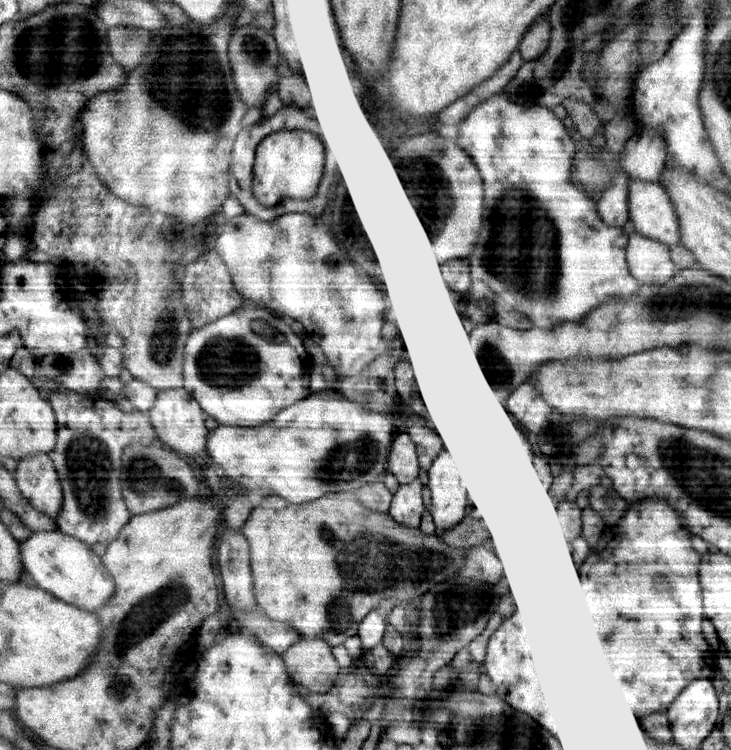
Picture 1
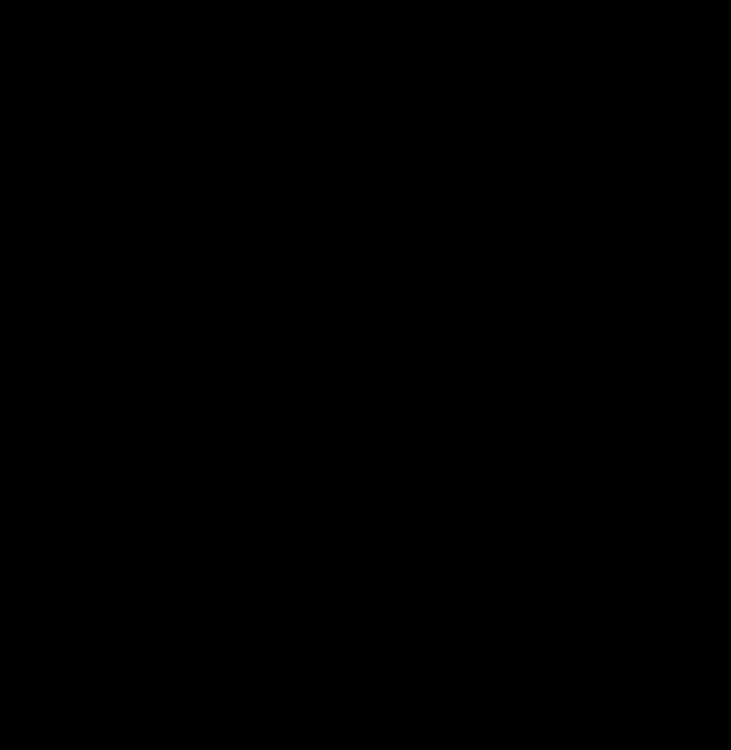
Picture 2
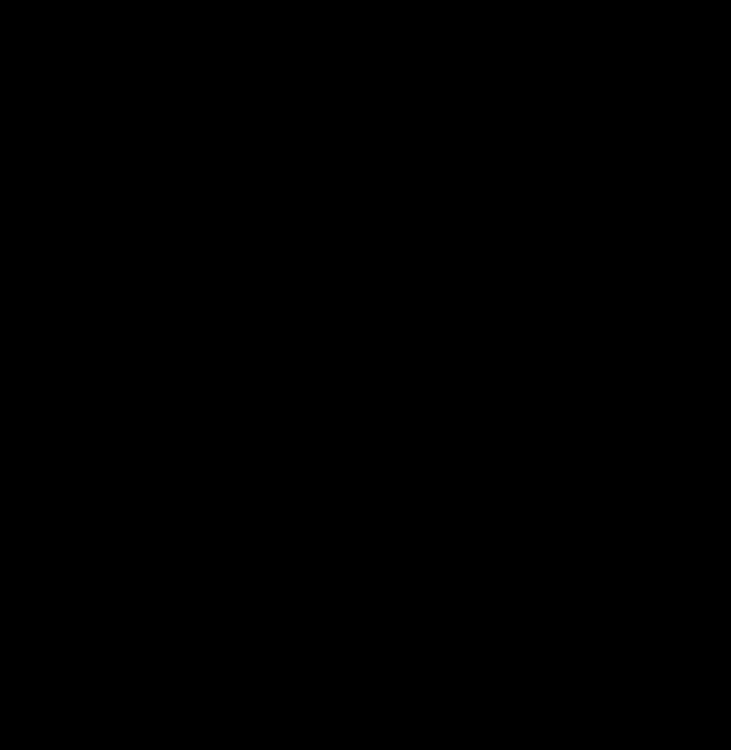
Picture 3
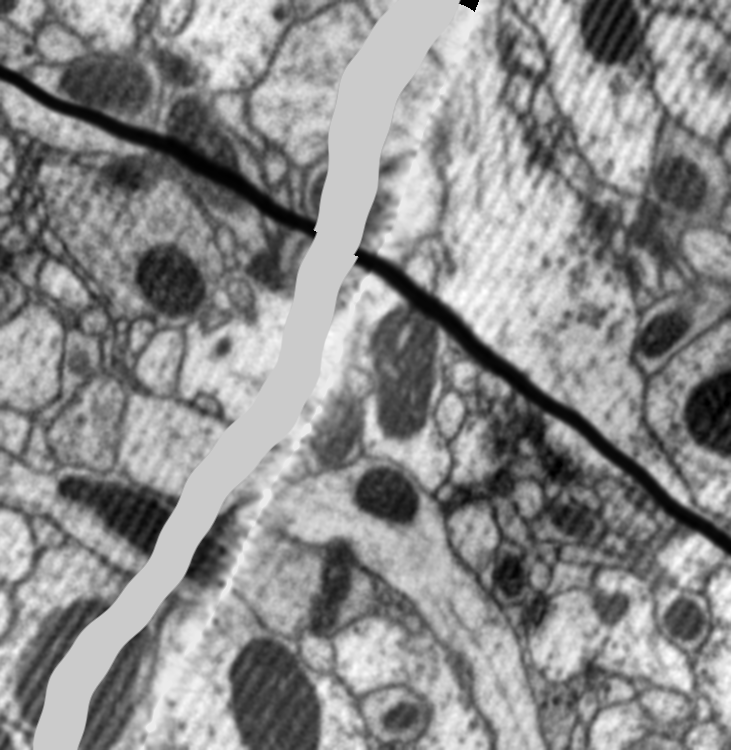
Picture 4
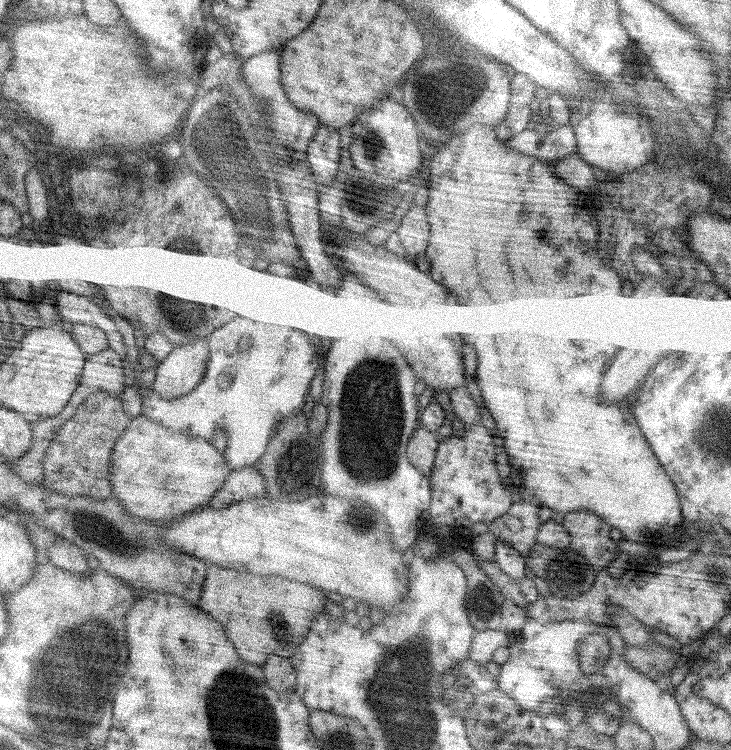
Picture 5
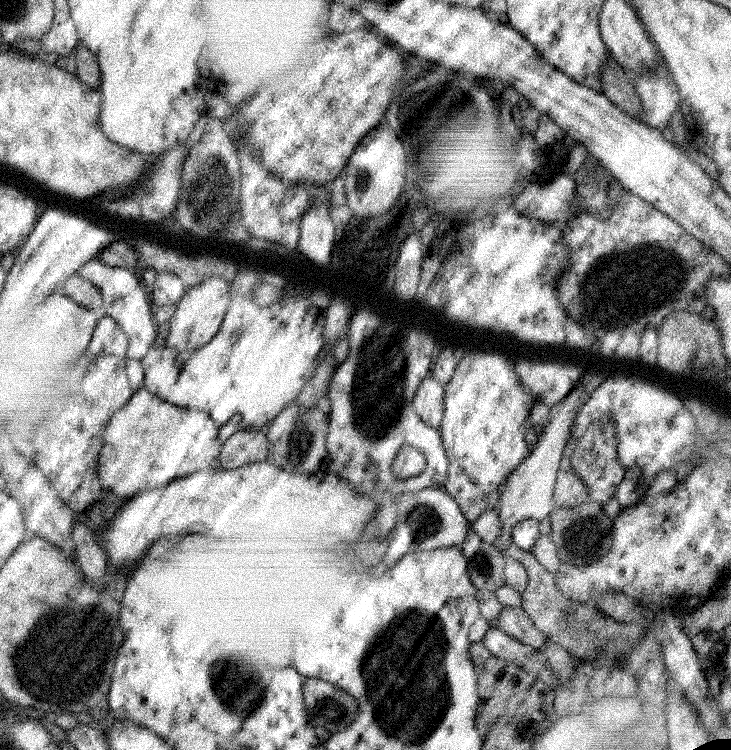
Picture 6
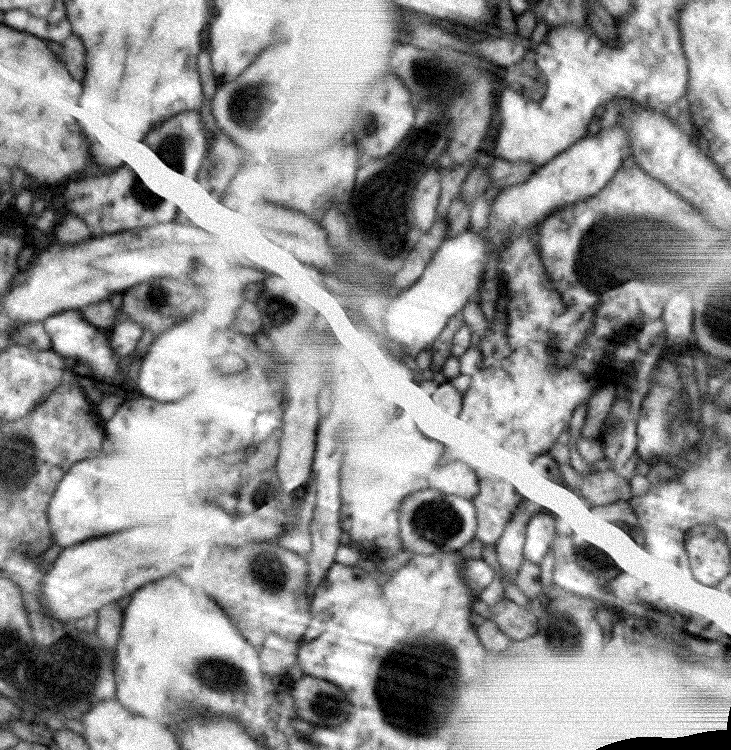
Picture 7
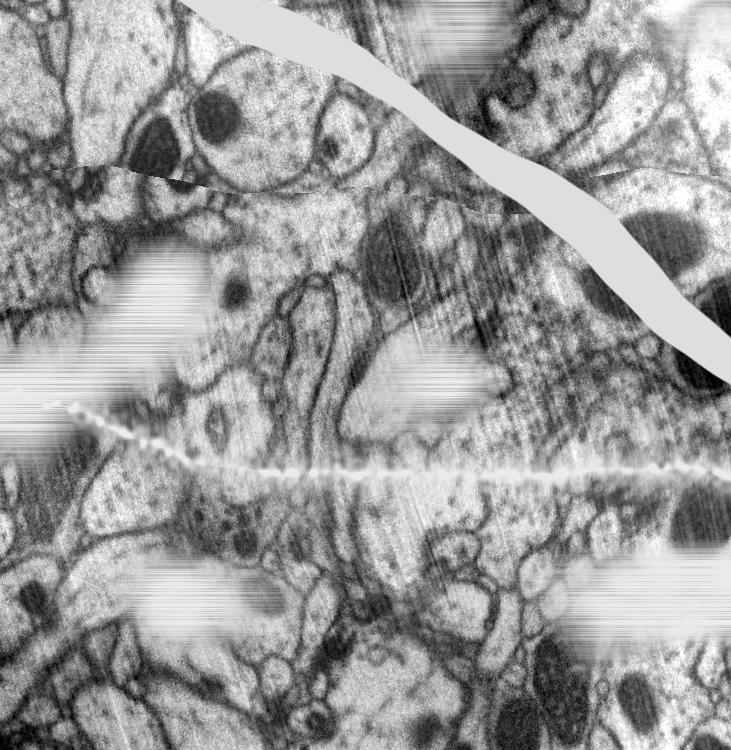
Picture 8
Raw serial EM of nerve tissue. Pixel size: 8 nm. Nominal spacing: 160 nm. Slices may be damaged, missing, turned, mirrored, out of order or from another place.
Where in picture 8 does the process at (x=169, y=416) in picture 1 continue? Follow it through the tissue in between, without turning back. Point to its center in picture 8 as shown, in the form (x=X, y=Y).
(x=284, y=240)

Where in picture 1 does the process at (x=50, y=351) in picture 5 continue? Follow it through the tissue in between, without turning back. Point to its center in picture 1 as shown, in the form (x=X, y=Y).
(x=10, y=416)

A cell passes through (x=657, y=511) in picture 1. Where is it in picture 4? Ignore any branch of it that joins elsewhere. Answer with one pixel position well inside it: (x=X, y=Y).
(x=565, y=636)

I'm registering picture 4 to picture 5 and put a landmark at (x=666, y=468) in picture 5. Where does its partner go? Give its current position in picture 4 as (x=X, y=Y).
(x=679, y=458)

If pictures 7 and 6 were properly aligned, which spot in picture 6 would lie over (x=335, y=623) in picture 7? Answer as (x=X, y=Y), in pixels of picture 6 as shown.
(x=328, y=619)

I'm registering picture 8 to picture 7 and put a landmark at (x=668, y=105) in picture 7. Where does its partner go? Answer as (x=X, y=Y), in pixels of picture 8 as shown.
(x=660, y=95)

